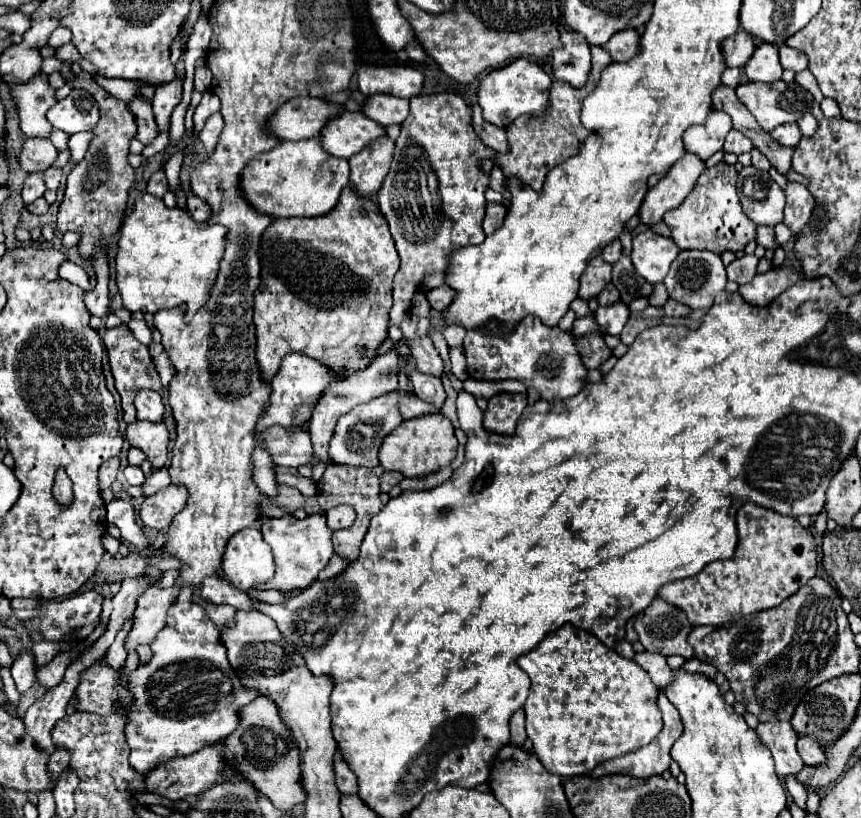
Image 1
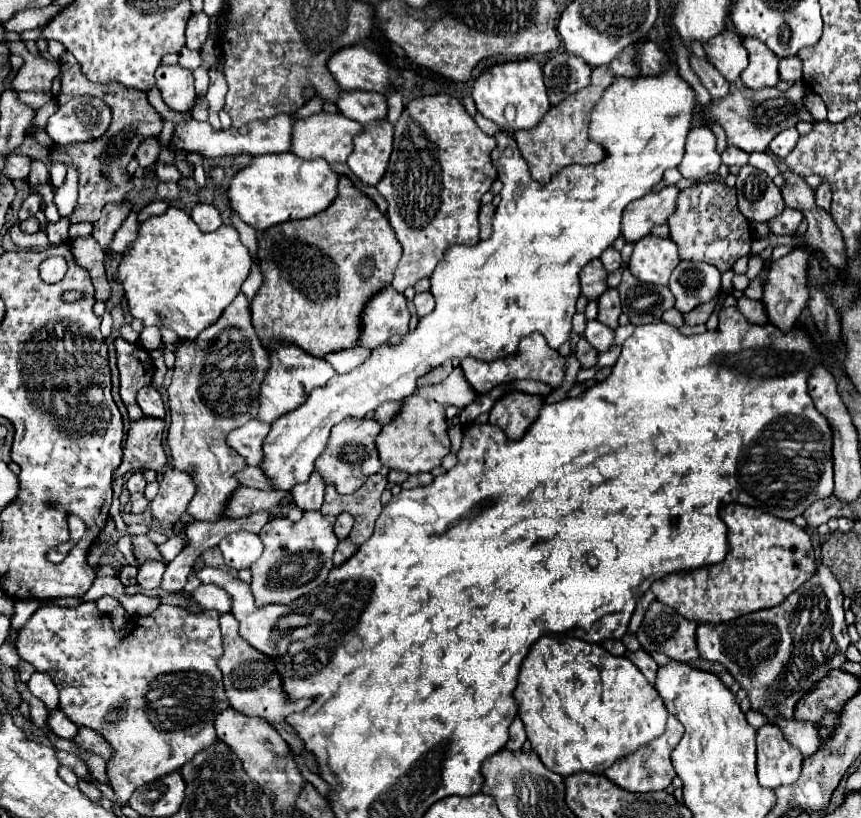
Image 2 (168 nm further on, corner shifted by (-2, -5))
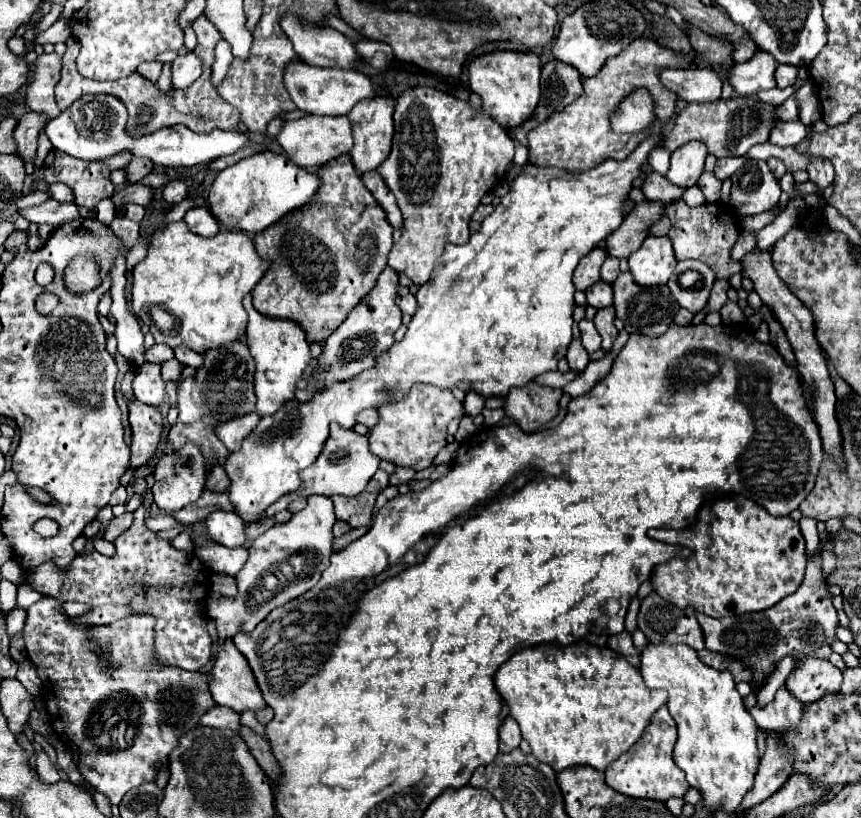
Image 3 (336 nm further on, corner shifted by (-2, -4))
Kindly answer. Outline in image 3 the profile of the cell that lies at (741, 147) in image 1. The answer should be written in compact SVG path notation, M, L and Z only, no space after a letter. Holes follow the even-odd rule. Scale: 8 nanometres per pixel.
M720 158L720 160L716 162L714 176L718 176L718 180L726 180L726 178L730 178L744 162L746 162L746 158Z

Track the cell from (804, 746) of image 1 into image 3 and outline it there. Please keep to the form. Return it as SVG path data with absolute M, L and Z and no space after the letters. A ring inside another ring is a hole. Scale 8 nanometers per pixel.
M782 686L774 700L764 708L754 706L748 710L754 722L766 732L784 732L790 726L796 726L802 718L802 702L794 694L788 694L786 686Z

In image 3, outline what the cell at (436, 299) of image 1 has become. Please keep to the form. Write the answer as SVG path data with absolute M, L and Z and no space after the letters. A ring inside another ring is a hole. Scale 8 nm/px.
M412 294L406 296L396 296L396 306L404 312L404 314L414 314L416 312L416 298Z

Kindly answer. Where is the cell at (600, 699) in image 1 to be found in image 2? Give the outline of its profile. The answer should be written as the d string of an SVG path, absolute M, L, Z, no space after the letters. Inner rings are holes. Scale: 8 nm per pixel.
M540 637L528 651L522 667L520 667L520 675L518 675L518 687L514 689L514 699L518 701L518 717L522 719L524 727L526 727L526 735L528 735L528 741L532 743L532 749L538 753L538 757L542 759L542 763L550 769L550 771L556 771L558 775L562 777L568 777L568 775L574 775L574 773L580 773L580 771L588 771L588 773L604 773L614 761L630 755L636 751L636 747L642 747L650 741L654 741L656 737L660 737L664 733L664 727L666 727L666 719L668 719L668 711L666 711L666 705L664 701L660 699L658 691L654 689L654 685L650 685L644 675L640 675L640 669L634 667L634 663L626 657L614 657L610 655L602 645L596 645L596 643L586 643L582 639L572 639L572 637L566 637L566 643L558 641L556 637Z

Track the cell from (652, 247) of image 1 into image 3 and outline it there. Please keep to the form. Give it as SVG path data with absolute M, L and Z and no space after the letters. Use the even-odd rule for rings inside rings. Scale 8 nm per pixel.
M648 236L628 258L630 274L640 286L662 286L676 268L676 256L668 236Z

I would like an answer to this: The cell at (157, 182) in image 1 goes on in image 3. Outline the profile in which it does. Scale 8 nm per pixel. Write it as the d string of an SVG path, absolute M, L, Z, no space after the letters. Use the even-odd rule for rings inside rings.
M170 180L164 188L162 188L162 198L168 204L178 204L182 200L188 198L188 186L184 180Z

